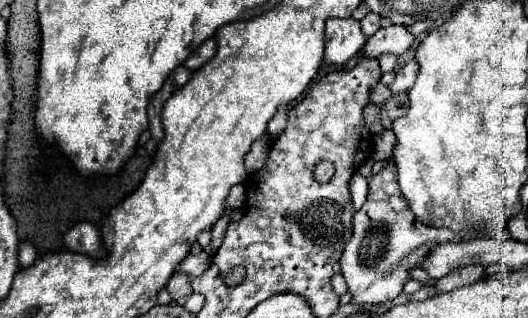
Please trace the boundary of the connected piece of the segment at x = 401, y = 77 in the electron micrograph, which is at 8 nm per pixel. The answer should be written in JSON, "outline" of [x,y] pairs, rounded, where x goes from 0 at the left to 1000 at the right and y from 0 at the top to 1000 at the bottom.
{"outline":[[[775,189],[775,195],[752,226],[748,258],[741,264],[744,296],[767,296],[767,289],[782,270],[790,226],[794,226],[794,201],[790,201],[790,189]]]}

